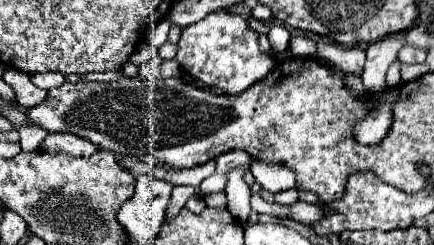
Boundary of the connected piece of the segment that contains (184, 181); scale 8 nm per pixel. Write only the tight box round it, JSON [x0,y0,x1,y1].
[123,157,215,187]

